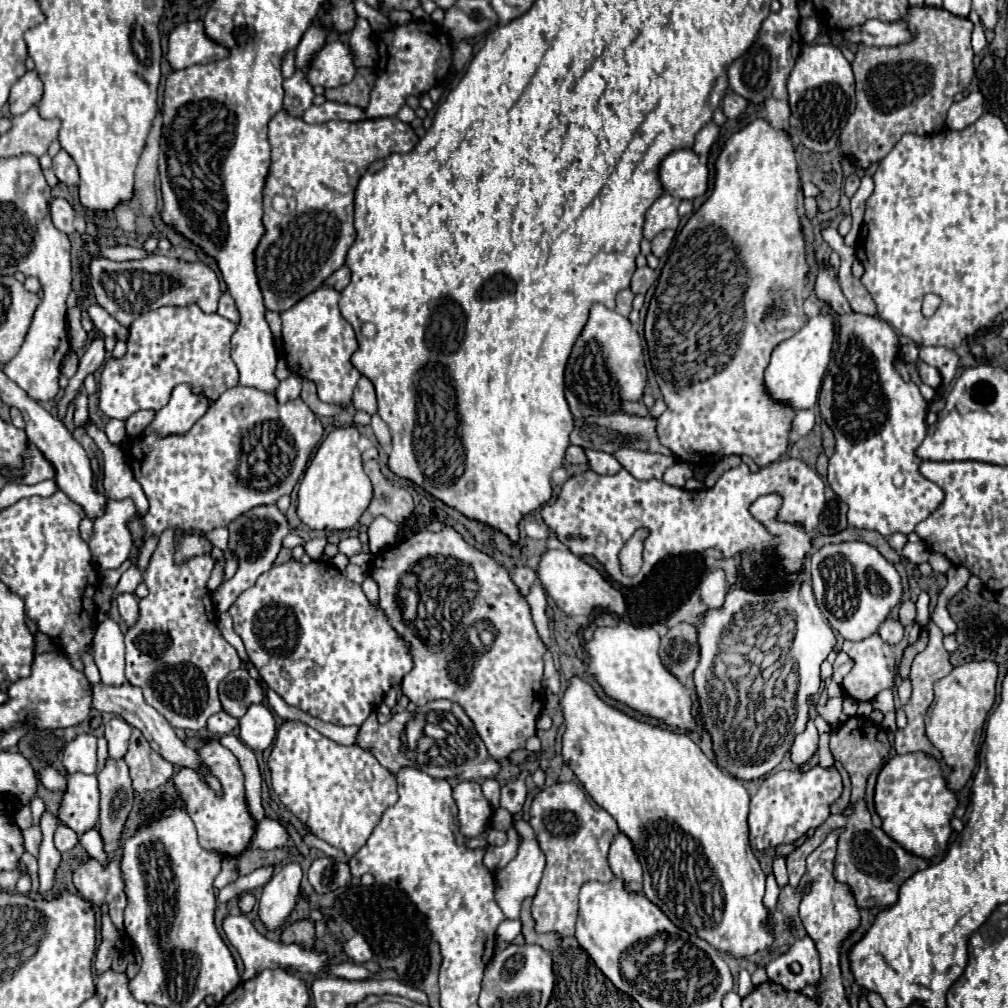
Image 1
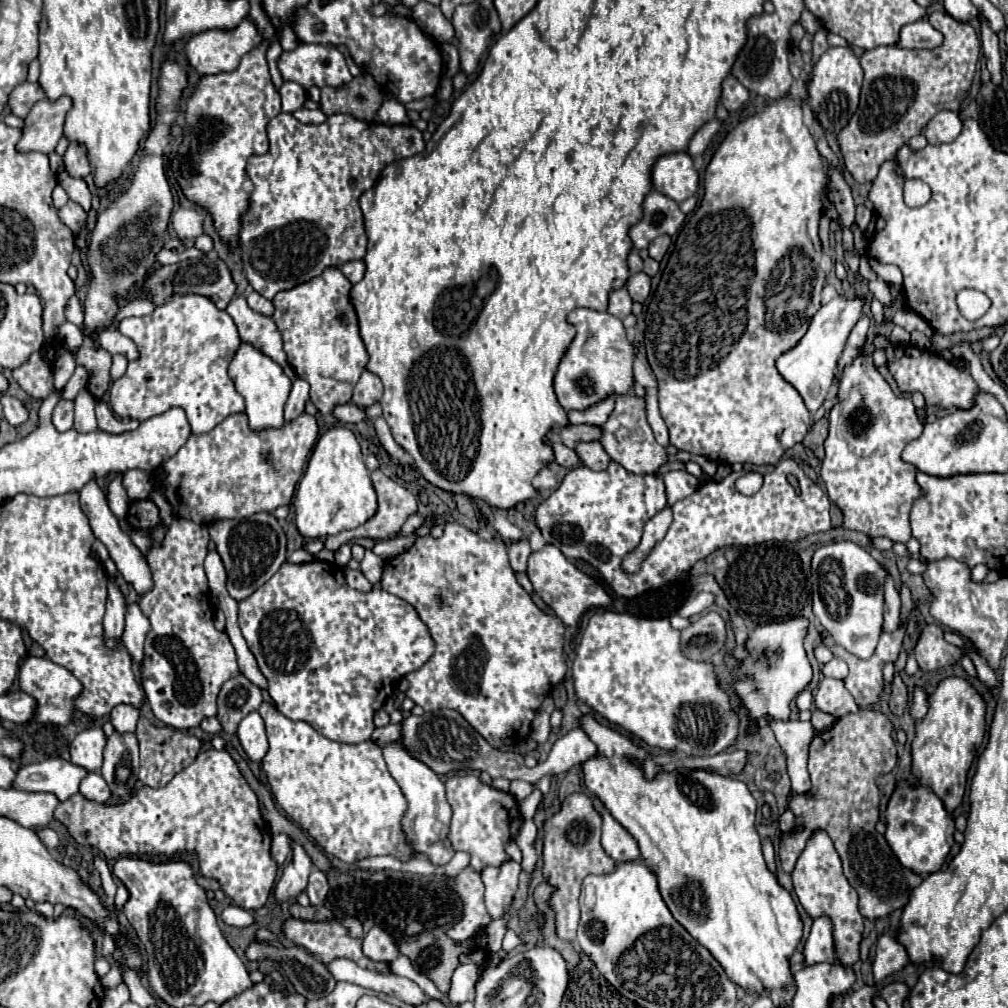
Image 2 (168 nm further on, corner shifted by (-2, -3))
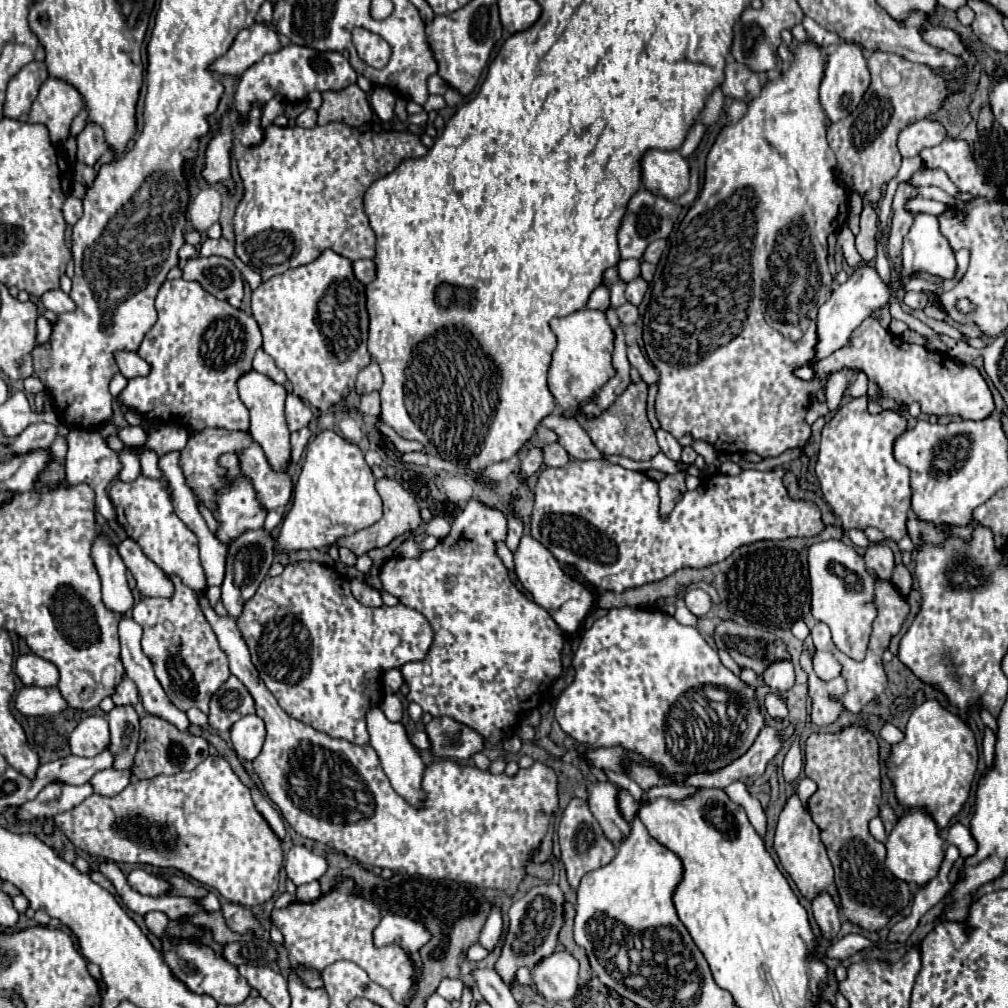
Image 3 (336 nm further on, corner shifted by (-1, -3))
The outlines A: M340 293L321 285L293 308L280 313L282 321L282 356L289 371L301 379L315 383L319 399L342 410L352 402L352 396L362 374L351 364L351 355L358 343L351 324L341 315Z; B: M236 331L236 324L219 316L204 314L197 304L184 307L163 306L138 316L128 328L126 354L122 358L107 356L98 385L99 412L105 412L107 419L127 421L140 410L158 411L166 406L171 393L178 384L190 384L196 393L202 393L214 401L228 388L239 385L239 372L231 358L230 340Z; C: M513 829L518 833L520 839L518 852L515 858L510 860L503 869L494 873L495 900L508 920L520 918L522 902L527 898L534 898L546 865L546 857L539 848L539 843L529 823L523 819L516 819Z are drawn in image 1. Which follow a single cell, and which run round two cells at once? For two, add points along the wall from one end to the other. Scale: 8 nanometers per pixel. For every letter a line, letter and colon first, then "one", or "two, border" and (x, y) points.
A: one
B: one
C: one

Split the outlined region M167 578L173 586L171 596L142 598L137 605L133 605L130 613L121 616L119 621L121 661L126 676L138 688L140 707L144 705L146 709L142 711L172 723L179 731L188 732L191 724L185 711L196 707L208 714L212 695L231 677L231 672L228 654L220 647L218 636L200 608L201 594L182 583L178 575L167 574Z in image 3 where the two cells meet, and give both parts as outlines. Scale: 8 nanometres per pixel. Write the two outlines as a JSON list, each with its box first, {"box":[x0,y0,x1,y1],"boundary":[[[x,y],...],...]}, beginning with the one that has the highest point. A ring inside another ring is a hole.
[{"box":[130,574,231,714],"boundary":[[[167,574],[167,578],[170,579],[171,586],[173,586],[171,596],[142,598],[137,605],[133,605],[130,614],[143,629],[142,651],[152,662],[156,679],[162,685],[163,691],[168,695],[172,705],[179,711],[185,712],[196,707],[199,711],[208,714],[212,695],[231,677],[228,654],[220,647],[218,636],[212,630],[200,608],[201,594],[182,583],[182,579],[178,575]]]},{"box":[119,613,190,732],"boundary":[[[130,613],[123,614],[119,621],[119,636],[121,644],[121,661],[126,671],[126,676],[135,683],[138,688],[140,707],[144,705],[144,713],[155,715],[167,722],[172,723],[174,727],[182,732],[188,732],[190,727],[190,720],[186,716],[186,712],[179,711],[172,705],[168,695],[163,691],[162,685],[160,685],[156,675],[154,674],[152,662],[148,659],[148,656],[142,651],[142,636],[143,629],[139,623],[136,623]]]}]

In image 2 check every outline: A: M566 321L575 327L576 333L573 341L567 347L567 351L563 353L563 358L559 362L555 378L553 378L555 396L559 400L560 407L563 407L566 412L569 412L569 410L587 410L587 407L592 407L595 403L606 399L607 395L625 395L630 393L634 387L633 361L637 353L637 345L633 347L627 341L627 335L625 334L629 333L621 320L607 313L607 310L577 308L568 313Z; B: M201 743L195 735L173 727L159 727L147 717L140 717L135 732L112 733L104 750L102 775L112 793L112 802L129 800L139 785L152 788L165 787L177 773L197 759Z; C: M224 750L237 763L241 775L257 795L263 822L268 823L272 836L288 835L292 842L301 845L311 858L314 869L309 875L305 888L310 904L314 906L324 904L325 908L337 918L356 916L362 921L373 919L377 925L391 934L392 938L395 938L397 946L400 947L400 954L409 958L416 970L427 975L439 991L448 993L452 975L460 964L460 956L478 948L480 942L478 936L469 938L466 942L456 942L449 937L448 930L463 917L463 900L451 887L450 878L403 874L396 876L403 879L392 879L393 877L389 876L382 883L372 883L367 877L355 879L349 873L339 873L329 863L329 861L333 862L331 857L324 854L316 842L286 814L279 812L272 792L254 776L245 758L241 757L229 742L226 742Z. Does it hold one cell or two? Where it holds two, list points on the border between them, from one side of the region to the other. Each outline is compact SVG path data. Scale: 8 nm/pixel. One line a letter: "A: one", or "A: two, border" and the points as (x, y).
A: one
B: two, border (134, 732), (139, 748), (139, 770), (137, 773), (139, 784)
C: two, border (314, 868), (318, 868), (326, 876), (328, 882), (328, 891), (324, 898), (324, 903)

